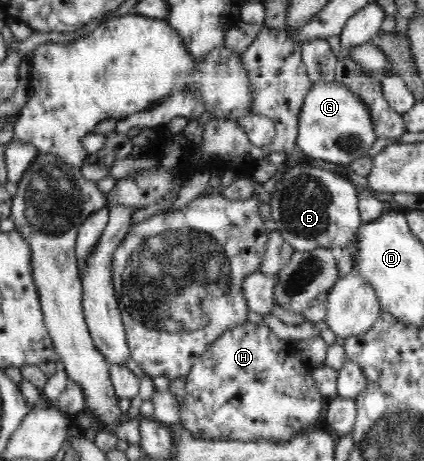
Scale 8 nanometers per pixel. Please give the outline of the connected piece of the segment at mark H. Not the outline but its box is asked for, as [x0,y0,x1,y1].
[179,323,323,441]

